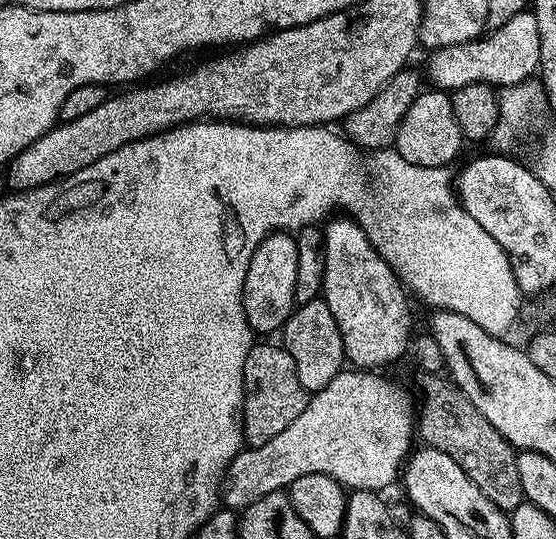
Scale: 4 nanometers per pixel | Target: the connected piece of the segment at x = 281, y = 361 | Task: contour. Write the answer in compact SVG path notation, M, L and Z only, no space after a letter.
M253 344L250 355L246 355L246 367L244 368L244 440L251 447L262 447L262 443L270 443L274 435L286 431L308 402L309 393L304 390L302 383L298 383L298 371L294 367L294 359L284 350L283 344L260 345Z

